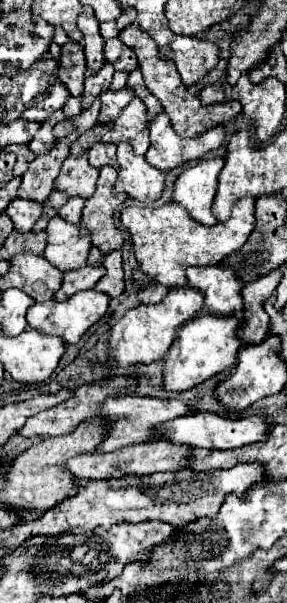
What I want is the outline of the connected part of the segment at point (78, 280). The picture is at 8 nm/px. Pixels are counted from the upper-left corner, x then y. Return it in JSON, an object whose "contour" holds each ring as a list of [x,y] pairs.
{"contour":[[[85,265],[81,269],[71,269],[65,273],[61,293],[65,297],[71,297],[81,289],[93,289],[95,283],[103,277],[103,273],[105,273],[103,265]]]}

